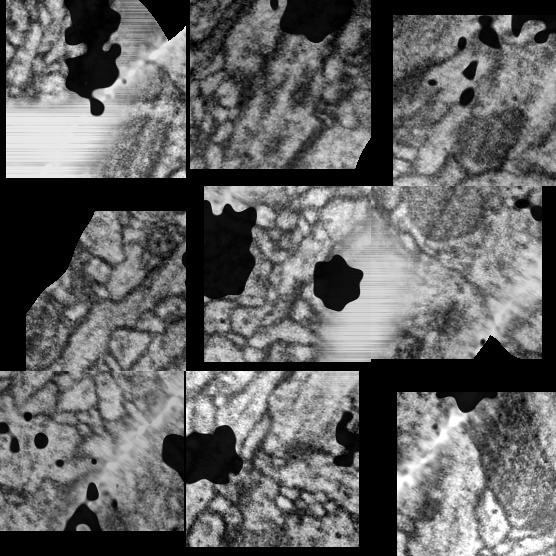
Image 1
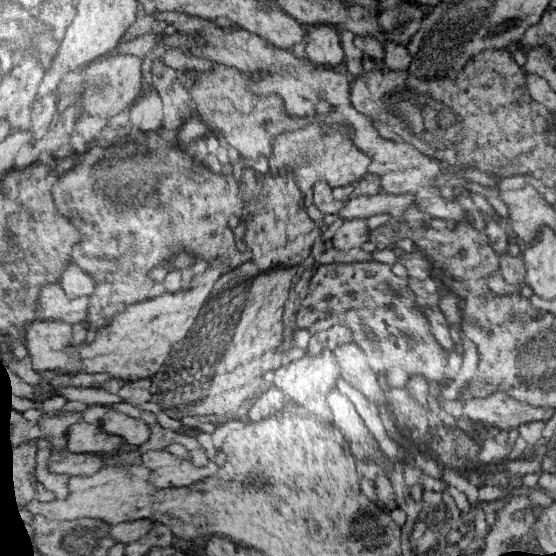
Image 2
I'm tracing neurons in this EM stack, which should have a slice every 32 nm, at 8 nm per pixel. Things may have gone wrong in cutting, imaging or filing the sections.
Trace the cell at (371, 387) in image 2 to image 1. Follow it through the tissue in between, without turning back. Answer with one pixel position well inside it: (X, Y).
(245, 320)

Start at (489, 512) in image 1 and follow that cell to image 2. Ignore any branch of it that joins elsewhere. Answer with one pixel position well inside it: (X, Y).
(137, 391)

